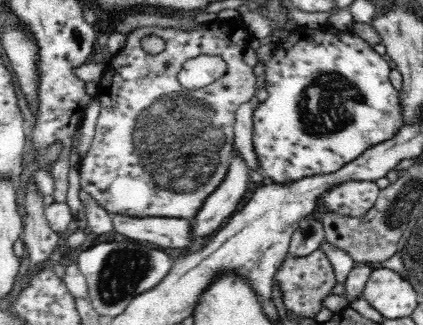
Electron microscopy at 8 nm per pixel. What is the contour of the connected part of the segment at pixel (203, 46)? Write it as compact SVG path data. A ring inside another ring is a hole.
M242 19L235 21L232 20L217 20L212 23L198 24L192 29L183 29L182 27L167 26L162 27L158 25L144 25L136 27L129 31L126 35L126 41L124 47L119 49L119 52L112 57L112 61L102 72L101 78L96 86L96 96L99 101L100 113L97 119L96 133L94 135L94 141L92 141L92 148L88 153L86 159L82 159L82 163L79 167L80 185L82 190L88 190L102 207L107 212L112 214L128 214L134 217L146 217L154 215L154 217L175 217L175 218L188 218L192 215L196 215L204 200L222 185L228 175L228 169L232 165L232 161L235 159L235 147L234 147L234 121L236 121L236 111L248 103L254 95L256 95L257 85L259 81L254 76L254 71L246 61L244 60L244 52L250 46L250 41L253 39L253 34L250 32L248 25L242 23ZM152 35L159 35L164 38L165 48L159 54L156 54L154 58L152 54L148 54L145 51L144 41ZM199 55L215 55L221 57L227 65L226 73L216 79L214 83L201 87L200 90L186 90L183 85L178 81L180 75L180 69L182 65L188 61L188 59L194 59Z

